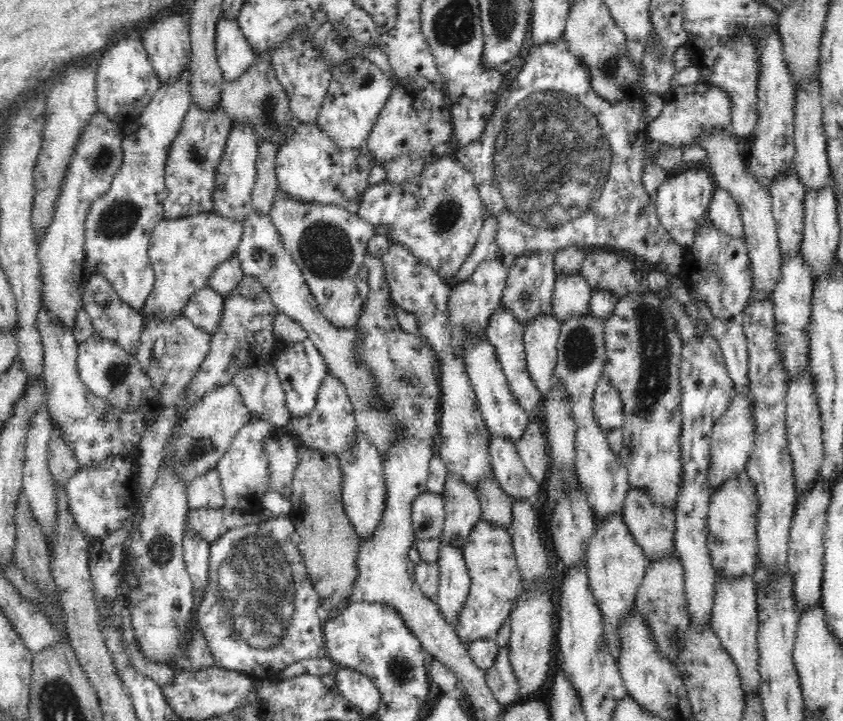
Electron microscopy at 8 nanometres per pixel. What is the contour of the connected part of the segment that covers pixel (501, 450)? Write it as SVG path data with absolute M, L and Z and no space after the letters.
M492 435L489 442L489 459L493 474L510 498L535 502L540 483L532 478L519 457L516 445L502 435Z

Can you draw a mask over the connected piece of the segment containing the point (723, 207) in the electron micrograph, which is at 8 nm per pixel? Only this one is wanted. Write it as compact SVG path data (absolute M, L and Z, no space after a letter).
M716 186L707 210L712 226L731 237L744 238L745 232L739 207L728 191Z

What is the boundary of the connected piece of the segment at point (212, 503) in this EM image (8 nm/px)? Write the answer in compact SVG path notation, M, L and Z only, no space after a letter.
M216 469L207 470L193 478L187 486L187 493L190 509L226 508L220 475Z

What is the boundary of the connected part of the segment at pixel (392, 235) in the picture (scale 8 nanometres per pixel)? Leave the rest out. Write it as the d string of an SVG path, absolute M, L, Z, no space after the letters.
M432 155L422 172L409 181L394 183L386 179L366 187L358 215L386 234L391 242L403 244L420 262L429 266L446 281L460 272L464 262L474 250L486 211L477 185L474 184L474 177L466 166L462 165L457 157Z

